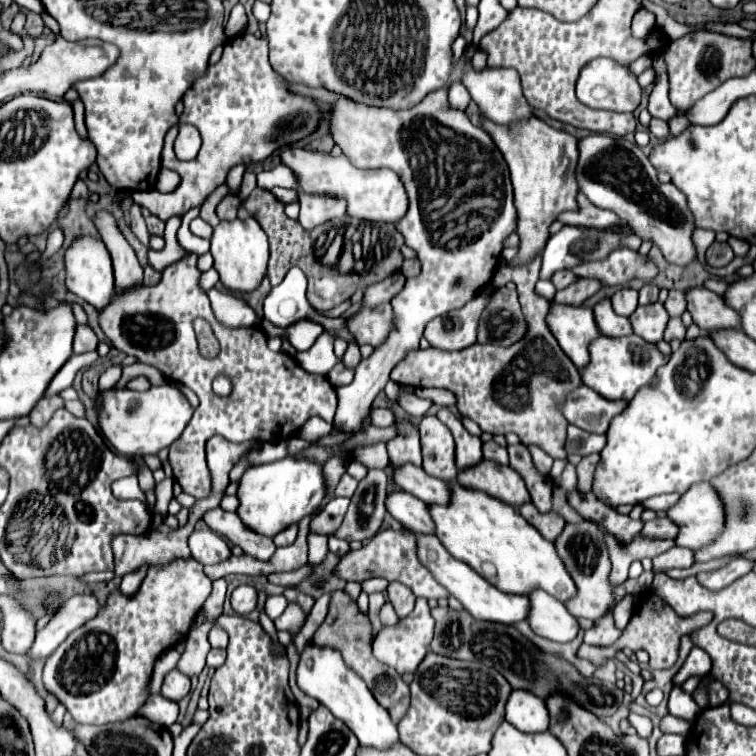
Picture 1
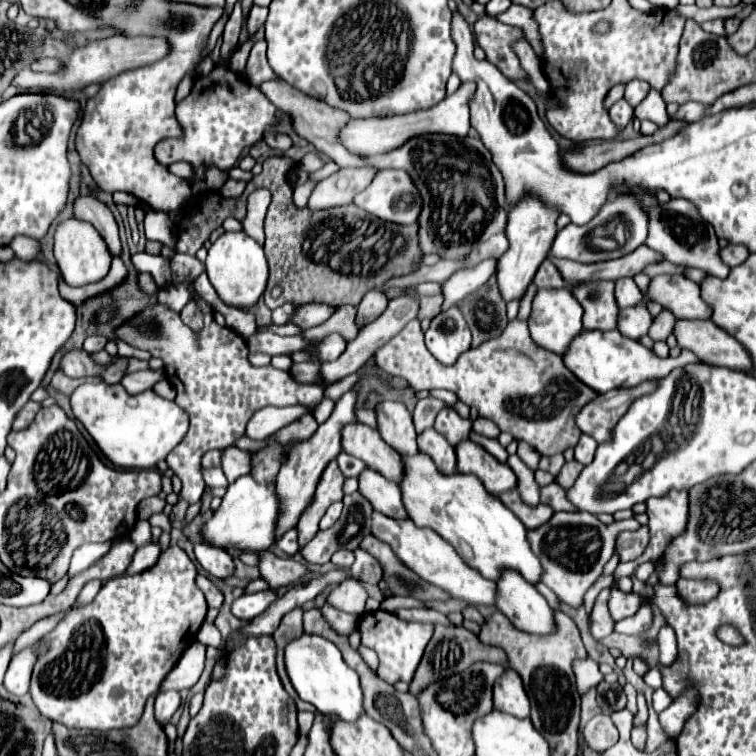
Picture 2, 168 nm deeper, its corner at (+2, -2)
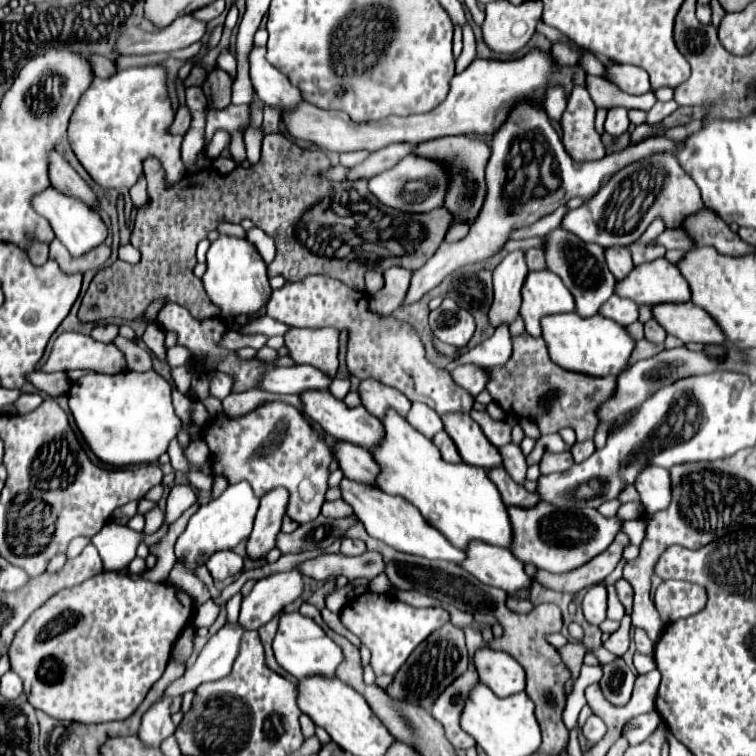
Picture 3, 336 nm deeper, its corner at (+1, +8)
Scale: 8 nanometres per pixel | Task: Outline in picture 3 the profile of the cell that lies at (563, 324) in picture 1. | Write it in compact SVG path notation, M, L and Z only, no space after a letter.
M530 272L526 276L526 288L522 288L520 314L526 324L526 332L534 338L542 336L540 320L550 314L574 312L574 296L554 272Z

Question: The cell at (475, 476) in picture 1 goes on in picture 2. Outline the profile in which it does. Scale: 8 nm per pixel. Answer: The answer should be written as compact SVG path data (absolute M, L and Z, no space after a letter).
M465 440L455 448L457 452L457 468L463 474L475 474L483 486L491 494L501 494L505 490L515 488L517 478L507 464L497 462L497 458L489 456L483 446L477 446L473 440Z

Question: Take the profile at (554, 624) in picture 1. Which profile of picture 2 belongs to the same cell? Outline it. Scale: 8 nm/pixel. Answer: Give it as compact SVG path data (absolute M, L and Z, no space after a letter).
M505 570L497 584L497 608L513 626L531 634L549 634L555 630L553 610L547 600L525 582L517 570Z

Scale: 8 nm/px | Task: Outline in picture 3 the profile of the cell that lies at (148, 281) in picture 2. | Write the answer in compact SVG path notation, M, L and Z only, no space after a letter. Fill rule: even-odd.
M268 134L264 138L262 158L252 168L238 166L226 176L214 168L204 168L202 172L186 174L174 190L164 188L158 160L146 160L144 172L150 200L138 208L130 238L142 252L142 260L138 264L114 262L110 268L100 270L82 298L78 310L80 322L98 322L110 316L134 320L144 316L148 304L158 296L166 296L170 302L188 308L192 316L220 316L220 308L208 298L202 280L192 276L192 260L196 258L198 242L210 230L216 230L222 220L238 224L250 218L272 236L276 240L276 260L268 264L268 278L284 276L288 282L304 280L310 274L324 274L344 282L352 290L366 292L366 272L374 270L382 274L392 266L414 272L434 256L450 228L452 216L446 208L434 208L426 214L402 214L380 204L378 216L378 200L362 188L362 180L344 188L344 182L332 186L316 178L316 172L328 166L330 162L322 150L304 150L284 134ZM304 180L320 182L310 182L302 190L300 182Z

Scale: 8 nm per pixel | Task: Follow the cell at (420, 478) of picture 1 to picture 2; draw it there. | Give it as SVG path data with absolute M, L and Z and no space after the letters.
M353 422L353 426L345 426L341 432L343 452L363 460L367 468L383 474L387 480L401 482L401 456L389 444L383 442L379 432L361 422Z

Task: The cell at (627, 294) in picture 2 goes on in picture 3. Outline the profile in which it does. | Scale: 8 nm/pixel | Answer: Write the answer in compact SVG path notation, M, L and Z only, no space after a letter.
M608 248L606 250L606 262L608 262L610 272L618 280L624 280L632 272L632 268L634 268L630 252L626 252L626 248Z

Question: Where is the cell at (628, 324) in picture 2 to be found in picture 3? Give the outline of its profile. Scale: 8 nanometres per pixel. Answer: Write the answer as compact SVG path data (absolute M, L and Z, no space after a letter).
M612 296L604 306L602 306L602 316L622 324L622 326L630 326L632 322L638 320L638 304L634 300L628 298L620 298L620 296Z

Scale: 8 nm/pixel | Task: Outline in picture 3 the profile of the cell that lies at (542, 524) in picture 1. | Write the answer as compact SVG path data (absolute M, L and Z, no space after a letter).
M494 468L494 472L488 472L488 478L496 484L496 488L502 494L502 500L506 506L520 506L520 508L532 508L540 502L538 494L528 492L524 486L514 484L510 474L504 468Z

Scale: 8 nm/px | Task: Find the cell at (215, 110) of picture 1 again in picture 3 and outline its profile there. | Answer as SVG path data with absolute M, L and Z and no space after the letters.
M182 104L182 106L178 108L178 112L176 112L176 118L174 118L172 126L170 126L168 130L170 130L170 134L180 134L180 136L184 136L184 134L188 132L190 124L192 124L192 114L190 114L190 108L188 108L186 104Z

